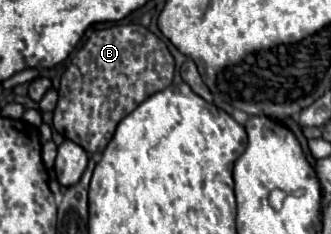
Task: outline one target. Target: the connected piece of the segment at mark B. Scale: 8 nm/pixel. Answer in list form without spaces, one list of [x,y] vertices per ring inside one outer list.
[[[116,24],[96,30],[74,54],[62,74],[54,128],[82,146],[88,154],[102,154],[112,140],[118,122],[148,96],[168,88],[174,80],[174,58],[168,46],[138,24]]]

